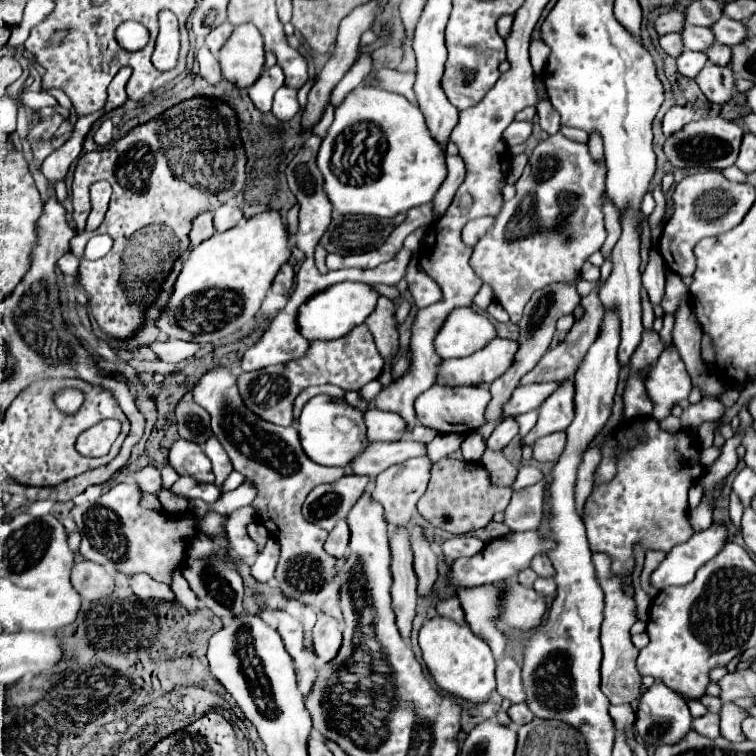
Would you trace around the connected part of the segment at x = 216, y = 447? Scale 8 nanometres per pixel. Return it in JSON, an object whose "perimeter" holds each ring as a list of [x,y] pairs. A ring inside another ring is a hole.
{"perimeter":[[[214,436],[204,444],[204,452],[212,460],[212,470],[216,474],[216,484],[220,484],[234,470],[232,462],[230,462],[228,454],[224,452],[224,448],[220,448],[220,442]]]}

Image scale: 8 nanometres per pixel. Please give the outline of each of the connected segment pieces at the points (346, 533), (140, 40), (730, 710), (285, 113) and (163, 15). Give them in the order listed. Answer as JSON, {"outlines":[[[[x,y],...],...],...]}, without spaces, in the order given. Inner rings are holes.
{"outlines":[[[[340,520],[336,528],[328,534],[328,540],[324,544],[324,550],[336,558],[342,558],[348,552],[348,540],[350,540],[350,528],[346,520]]],[[[124,22],[116,30],[116,40],[126,50],[140,50],[148,42],[148,30],[138,22]]],[[[726,702],[720,710],[720,736],[724,736],[726,740],[732,742],[740,742],[744,740],[744,734],[740,730],[740,722],[746,716],[746,712],[738,706],[734,706],[732,702]]],[[[282,86],[276,96],[274,96],[274,106],[272,106],[272,112],[276,118],[280,120],[290,120],[298,110],[300,110],[300,104],[298,104],[298,98],[296,98],[298,90],[296,88],[290,88],[290,86]]],[[[160,10],[158,14],[159,32],[156,38],[156,48],[152,54],[152,64],[158,70],[170,70],[176,66],[180,40],[178,40],[178,20],[170,10]],[[166,56],[172,56],[172,60],[166,64]]]]}

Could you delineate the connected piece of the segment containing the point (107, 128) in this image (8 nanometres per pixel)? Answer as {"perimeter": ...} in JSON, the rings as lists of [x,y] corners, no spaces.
{"perimeter":[[[104,120],[96,130],[96,144],[106,146],[110,140],[112,140],[112,122]]]}

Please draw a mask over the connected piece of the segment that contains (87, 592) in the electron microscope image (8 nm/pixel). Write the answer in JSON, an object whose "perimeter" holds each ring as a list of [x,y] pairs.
{"perimeter":[[[82,560],[72,566],[70,582],[84,600],[106,598],[112,594],[112,588],[114,588],[114,580],[110,572],[104,566],[88,560]]]}

